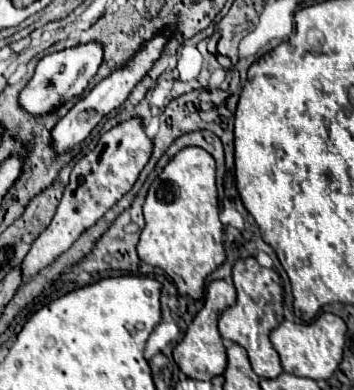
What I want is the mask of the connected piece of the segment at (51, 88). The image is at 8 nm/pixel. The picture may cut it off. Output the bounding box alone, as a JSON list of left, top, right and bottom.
[21,41,103,115]

